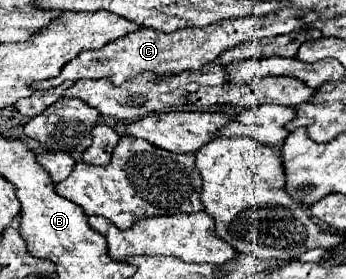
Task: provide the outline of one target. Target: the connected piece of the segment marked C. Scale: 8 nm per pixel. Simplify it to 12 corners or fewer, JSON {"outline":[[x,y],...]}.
{"outline":[[270,16],[172,34],[142,28],[80,52],[56,78],[120,86],[198,72],[222,50],[270,36]]}

